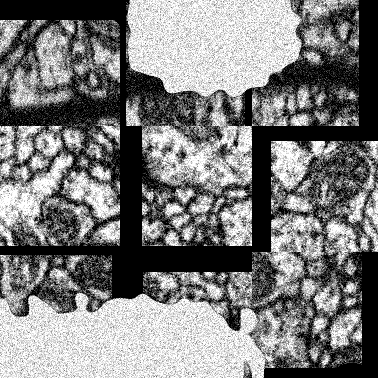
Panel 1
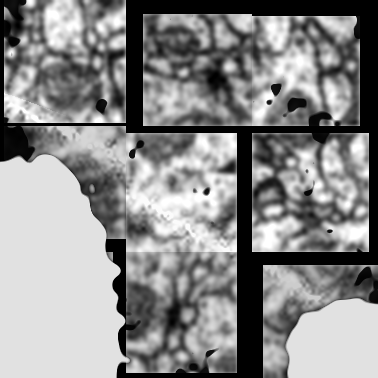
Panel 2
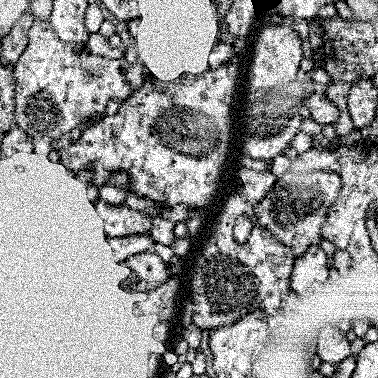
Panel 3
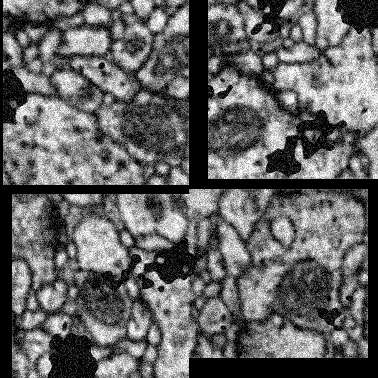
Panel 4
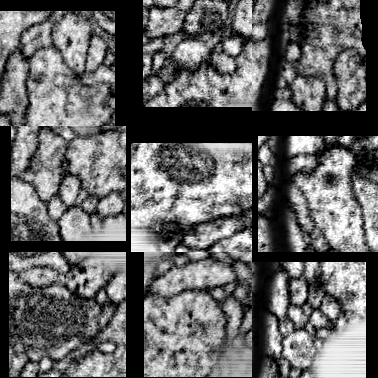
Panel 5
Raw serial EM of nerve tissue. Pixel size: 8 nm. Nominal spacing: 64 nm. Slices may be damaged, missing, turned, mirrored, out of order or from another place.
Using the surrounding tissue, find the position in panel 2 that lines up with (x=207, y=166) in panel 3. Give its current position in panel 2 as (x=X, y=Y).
(x=184, y=182)

